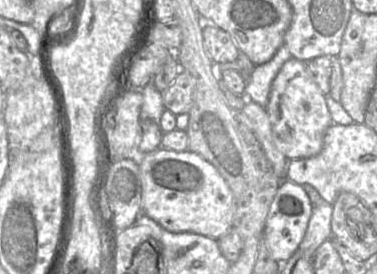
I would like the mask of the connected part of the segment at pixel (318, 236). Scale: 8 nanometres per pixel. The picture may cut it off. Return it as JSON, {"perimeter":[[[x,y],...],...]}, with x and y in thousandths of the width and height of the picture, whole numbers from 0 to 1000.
{"perimeter":[[[822,672],[798,679],[830,745],[830,770],[804,876],[793,894],[793,912],[801,912],[804,927],[817,938],[830,938],[838,909],[881,861],[878,792],[883,748],[865,737]]]}

